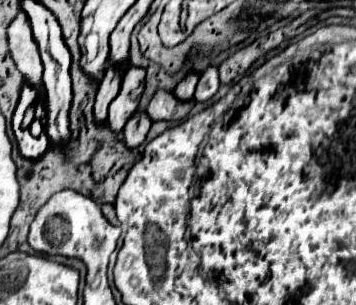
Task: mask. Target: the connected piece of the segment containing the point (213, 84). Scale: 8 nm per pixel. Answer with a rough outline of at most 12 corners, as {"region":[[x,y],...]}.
{"region":[[209,67],[197,83],[195,101],[209,101],[219,89],[219,71]]}

